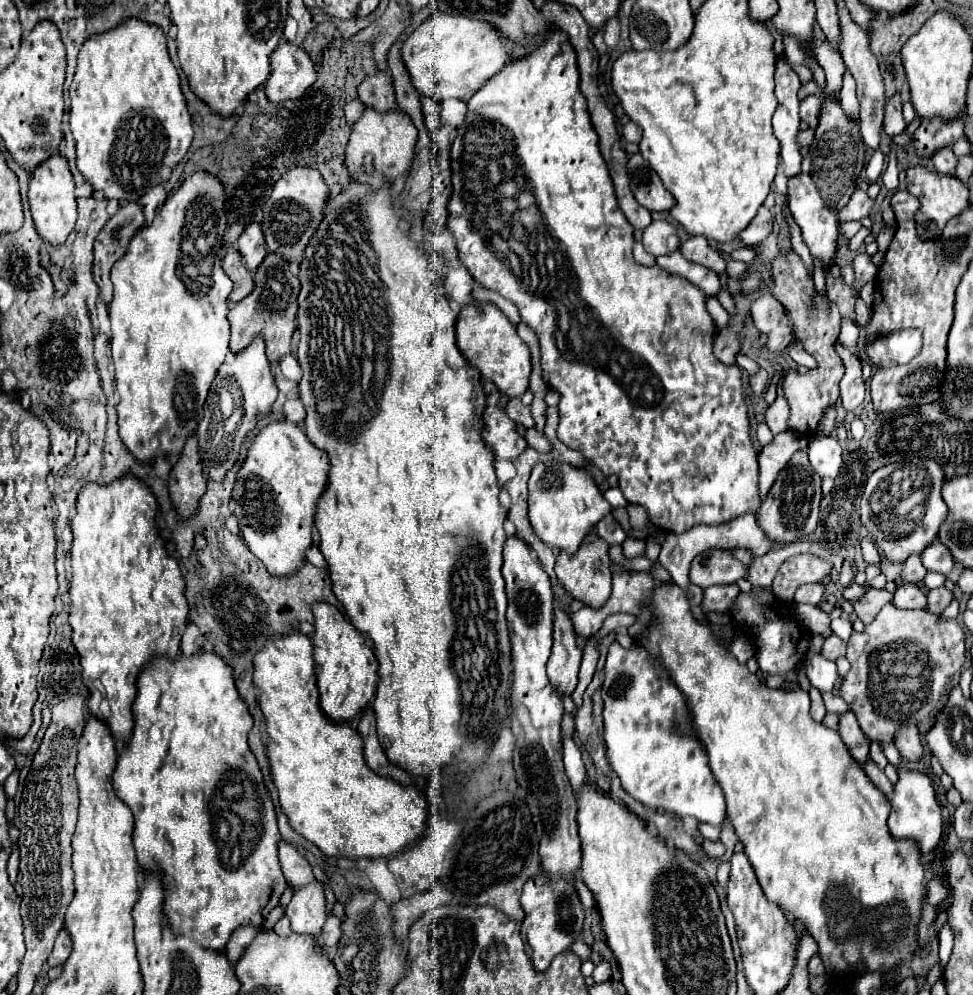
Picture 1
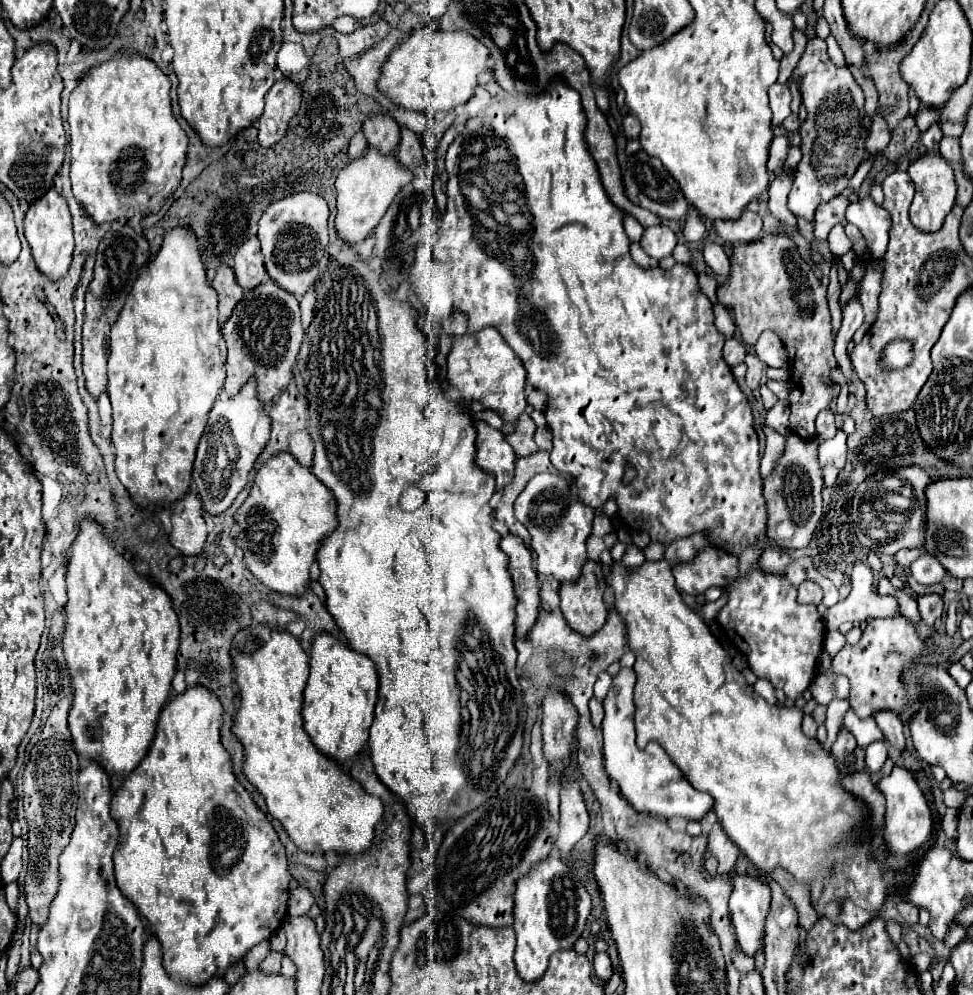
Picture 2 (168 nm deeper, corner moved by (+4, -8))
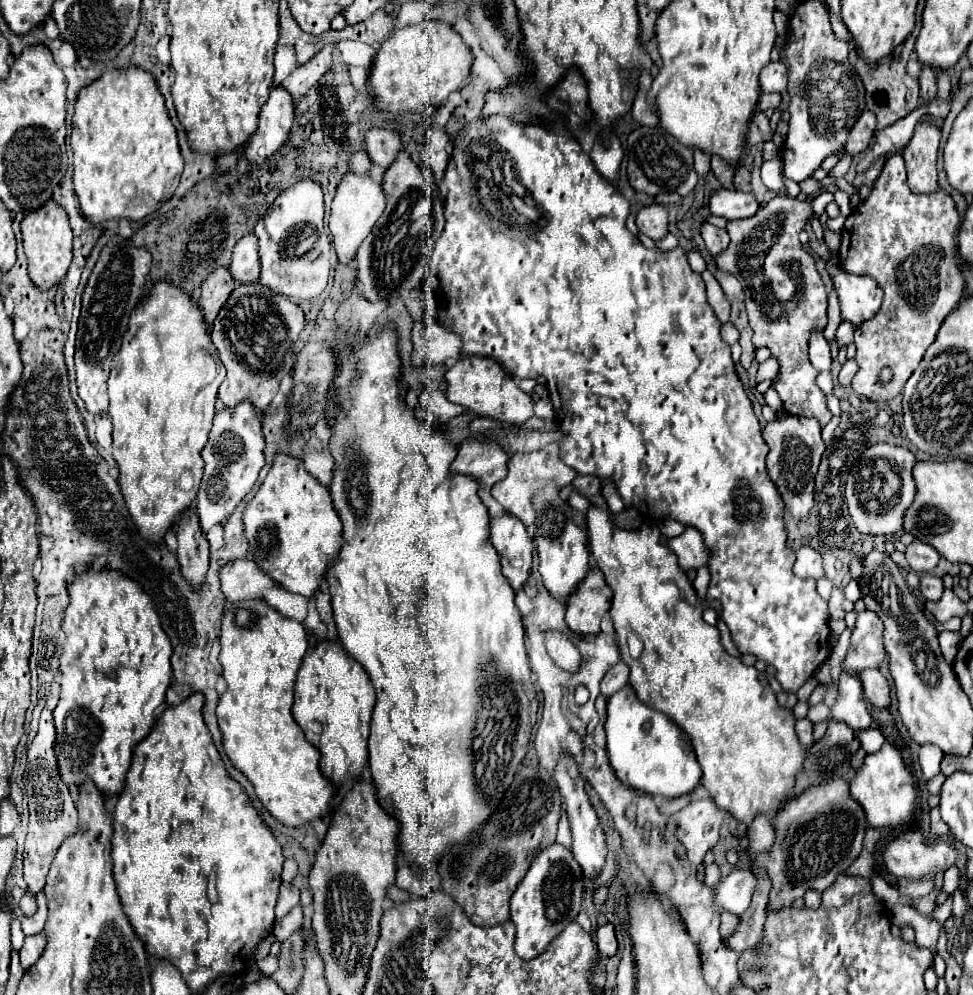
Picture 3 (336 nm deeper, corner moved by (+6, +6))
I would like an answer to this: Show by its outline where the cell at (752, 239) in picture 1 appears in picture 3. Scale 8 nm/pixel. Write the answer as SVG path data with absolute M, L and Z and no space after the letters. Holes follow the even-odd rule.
M719 188L709 198L709 210L715 216L723 216L725 220L739 220L739 218L755 216L759 204L753 194Z

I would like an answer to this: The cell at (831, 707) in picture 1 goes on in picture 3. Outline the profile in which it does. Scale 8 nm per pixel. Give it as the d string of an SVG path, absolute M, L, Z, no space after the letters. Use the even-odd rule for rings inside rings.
M825 704L811 706L811 708L809 708L809 714L807 714L807 718L809 718L813 724L825 722L825 720L829 720L829 716L831 716L831 712L829 712L829 708L827 708Z

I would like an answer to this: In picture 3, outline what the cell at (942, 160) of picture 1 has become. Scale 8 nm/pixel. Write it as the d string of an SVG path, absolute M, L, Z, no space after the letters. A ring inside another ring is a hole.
M921 66L919 74L919 86L921 86L921 100L929 102L937 94L937 82L935 82L935 70L931 66Z

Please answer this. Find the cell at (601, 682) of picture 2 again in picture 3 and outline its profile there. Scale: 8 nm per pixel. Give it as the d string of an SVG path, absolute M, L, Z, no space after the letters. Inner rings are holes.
M619 662L615 666L615 670L607 672L607 676L601 684L601 694L611 698L615 692L619 692L627 684L627 676L629 676L629 666L625 662Z

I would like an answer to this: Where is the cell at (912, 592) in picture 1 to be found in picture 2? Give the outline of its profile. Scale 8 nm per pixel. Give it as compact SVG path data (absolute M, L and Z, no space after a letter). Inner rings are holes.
M857 562L851 572L851 594L831 606L823 616L827 630L837 630L839 624L847 620L859 624L867 618L893 618L899 614L899 602L895 596L873 594L871 588L871 574L861 576L861 562Z

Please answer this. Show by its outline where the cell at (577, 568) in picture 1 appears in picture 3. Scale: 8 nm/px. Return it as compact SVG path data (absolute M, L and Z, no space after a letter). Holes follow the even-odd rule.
M591 568L589 576L577 586L577 592L567 600L567 626L571 628L573 634L577 636L589 636L589 634L597 634L601 632L599 624L603 614L611 608L611 600L613 600L613 590L607 586L605 576L599 572L599 568Z

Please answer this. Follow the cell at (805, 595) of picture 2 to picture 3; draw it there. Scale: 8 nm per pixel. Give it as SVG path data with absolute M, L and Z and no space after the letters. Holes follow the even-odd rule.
M803 546L797 550L797 562L795 562L795 574L801 578L815 578L819 580L823 576L823 560L821 554L811 548L811 546Z

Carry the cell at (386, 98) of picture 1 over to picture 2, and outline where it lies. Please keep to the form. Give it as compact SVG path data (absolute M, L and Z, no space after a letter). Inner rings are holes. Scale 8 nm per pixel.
M369 114L363 120L363 134L369 146L379 148L381 152L389 154L399 144L399 126L389 114Z

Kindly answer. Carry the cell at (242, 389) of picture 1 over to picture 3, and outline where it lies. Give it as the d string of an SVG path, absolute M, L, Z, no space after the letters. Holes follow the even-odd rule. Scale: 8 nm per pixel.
M243 402L231 410L217 410L213 428L209 432L209 442L203 450L205 472L197 496L197 516L203 536L207 536L211 526L223 524L237 508L237 504L251 492L253 484L257 482L259 470L265 464L263 446L265 440L261 434L261 416L255 414L249 402Z

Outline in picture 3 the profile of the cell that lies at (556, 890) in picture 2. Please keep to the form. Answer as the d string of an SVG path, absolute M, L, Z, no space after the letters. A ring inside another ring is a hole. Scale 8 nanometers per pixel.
M553 844L547 850L539 852L511 896L511 922L517 928L515 936L515 952L523 960L531 960L539 956L549 942L563 932L579 914L583 902L583 876L581 868L577 868L577 860L573 852L563 848L561 844Z

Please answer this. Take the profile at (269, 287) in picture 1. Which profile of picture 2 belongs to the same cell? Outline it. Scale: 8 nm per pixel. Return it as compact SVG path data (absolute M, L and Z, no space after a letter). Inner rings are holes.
M265 280L251 294L245 294L235 306L231 318L223 324L223 336L227 340L227 380L225 392L237 394L249 376L257 376L259 398L263 404L273 400L291 380L295 358L303 340L303 326L299 318L299 302L293 294L287 294L275 282Z

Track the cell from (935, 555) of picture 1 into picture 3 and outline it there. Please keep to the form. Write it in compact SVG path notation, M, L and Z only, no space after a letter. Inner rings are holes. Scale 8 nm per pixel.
M913 540L907 548L905 548L905 558L909 562L909 566L915 570L915 572L931 572L937 562L939 562L939 552L929 546L929 544L923 544L921 540Z

